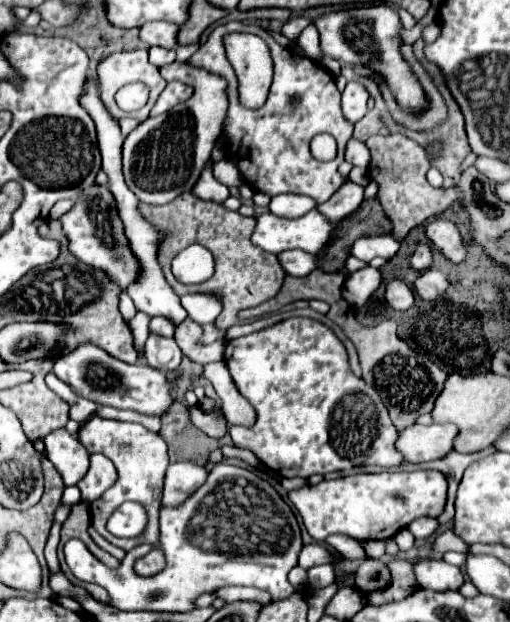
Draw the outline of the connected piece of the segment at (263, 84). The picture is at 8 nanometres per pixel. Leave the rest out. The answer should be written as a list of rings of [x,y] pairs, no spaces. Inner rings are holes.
[[[241,32],[227,34],[223,38],[223,44],[225,44],[227,58],[239,80],[239,102],[245,108],[259,108],[267,100],[273,81],[273,61],[267,44],[259,36]]]

